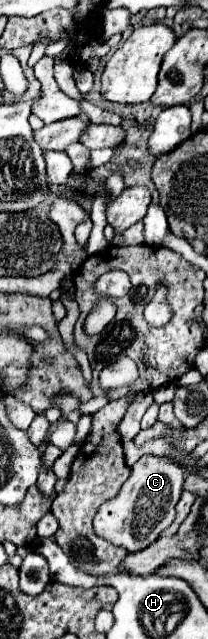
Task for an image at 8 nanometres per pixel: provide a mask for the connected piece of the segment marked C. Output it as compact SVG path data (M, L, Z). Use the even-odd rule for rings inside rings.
M142 457L132 465L132 473L120 487L120 493L100 505L94 517L94 531L98 537L112 545L124 547L130 553L142 551L154 543L160 533L174 521L174 507L180 499L184 483L184 471L174 461L164 461L158 457Z

